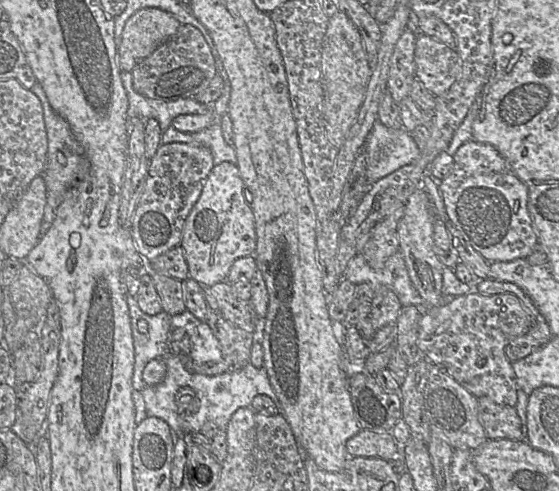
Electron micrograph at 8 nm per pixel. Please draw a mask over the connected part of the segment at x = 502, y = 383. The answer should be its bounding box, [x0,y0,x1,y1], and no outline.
[417,290,533,407]

